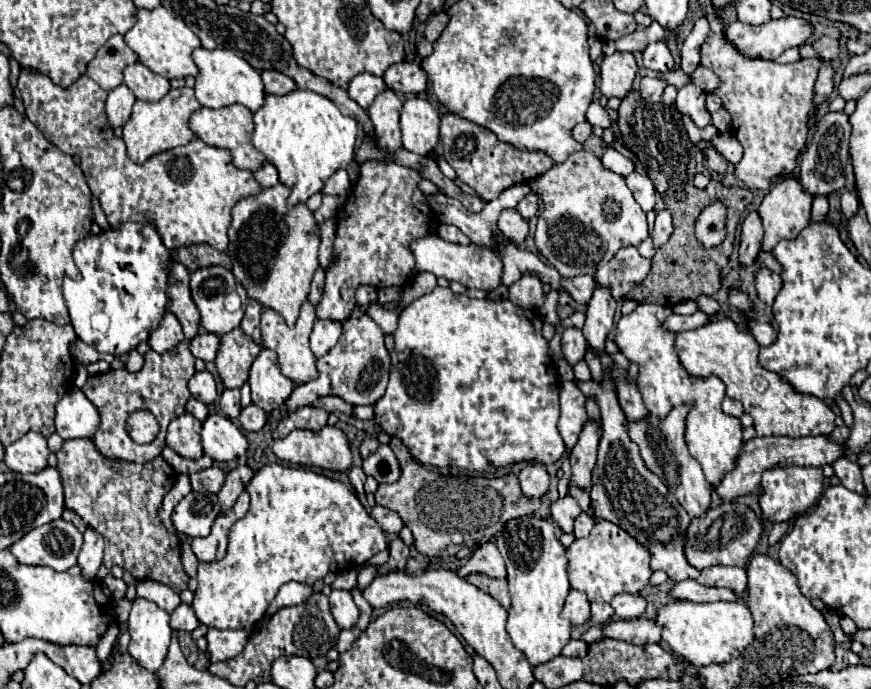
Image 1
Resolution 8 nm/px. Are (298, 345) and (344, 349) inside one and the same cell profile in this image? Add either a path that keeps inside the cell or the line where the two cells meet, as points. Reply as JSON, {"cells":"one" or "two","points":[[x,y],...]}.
{"cells":"two","points":[[297,384],[306,384],[307,382],[314,380],[318,376],[316,359]]}

